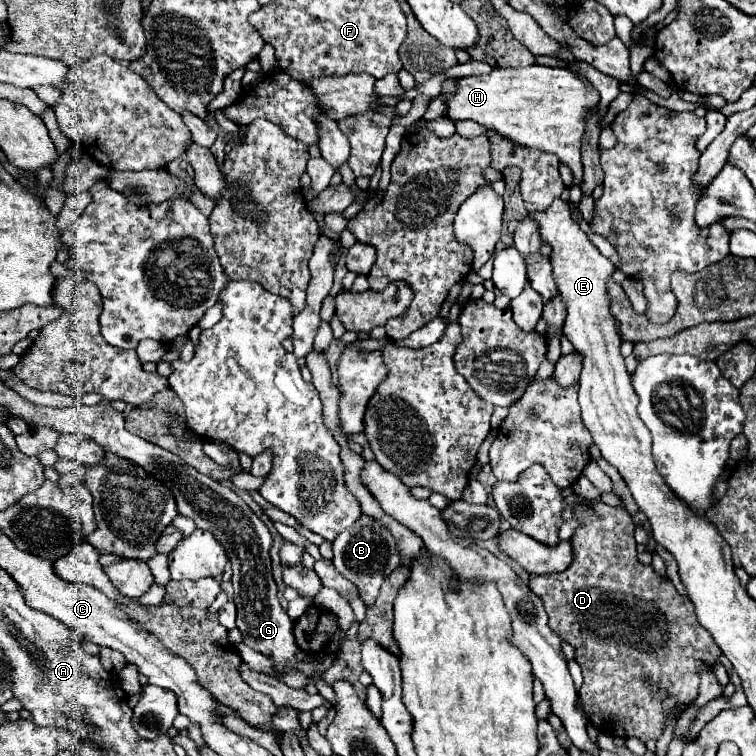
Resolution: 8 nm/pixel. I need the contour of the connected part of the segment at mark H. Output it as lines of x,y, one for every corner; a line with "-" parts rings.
532,65
532,67
494,67
488,75
478,77
462,77
456,79
456,91
452,95
446,95
446,111
444,117
450,121
476,121
484,125
488,131
496,131
498,135
526,145
536,147
540,151
554,153
562,163
566,163
572,169
574,183
578,185
582,181
582,163
580,163
580,137
584,133
584,117
590,111
598,111
598,91
588,91
586,85
568,69
564,67
544,67
544,65

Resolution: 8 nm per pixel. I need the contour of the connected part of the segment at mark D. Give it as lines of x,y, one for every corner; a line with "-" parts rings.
592,501
592,507
574,505
574,517
578,517
580,527
572,537
572,565
564,573
532,575
528,587
542,599
550,617
548,625
576,651
576,661
584,675
578,703
588,721
600,733
612,737
658,739
668,711
662,709
662,701
654,699
654,693
666,689
670,697
678,699
678,707
694,701
698,697
700,673
710,669
710,663
716,663
722,653
716,649
712,637
708,637
708,631
696,621
692,601
678,595
670,579
662,579
650,565
642,565
636,559
634,525
626,509

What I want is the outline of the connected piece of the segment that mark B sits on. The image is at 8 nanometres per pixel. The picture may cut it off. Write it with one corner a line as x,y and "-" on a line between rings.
362,515
356,521
356,525
352,525
352,529
346,529
332,541
332,553
336,573
340,573
358,587
360,599
366,607
374,605
380,585
384,583
384,577
388,577
388,573
392,573
400,565
400,553
392,533
388,531
388,527
384,527
382,521
376,521
368,515

